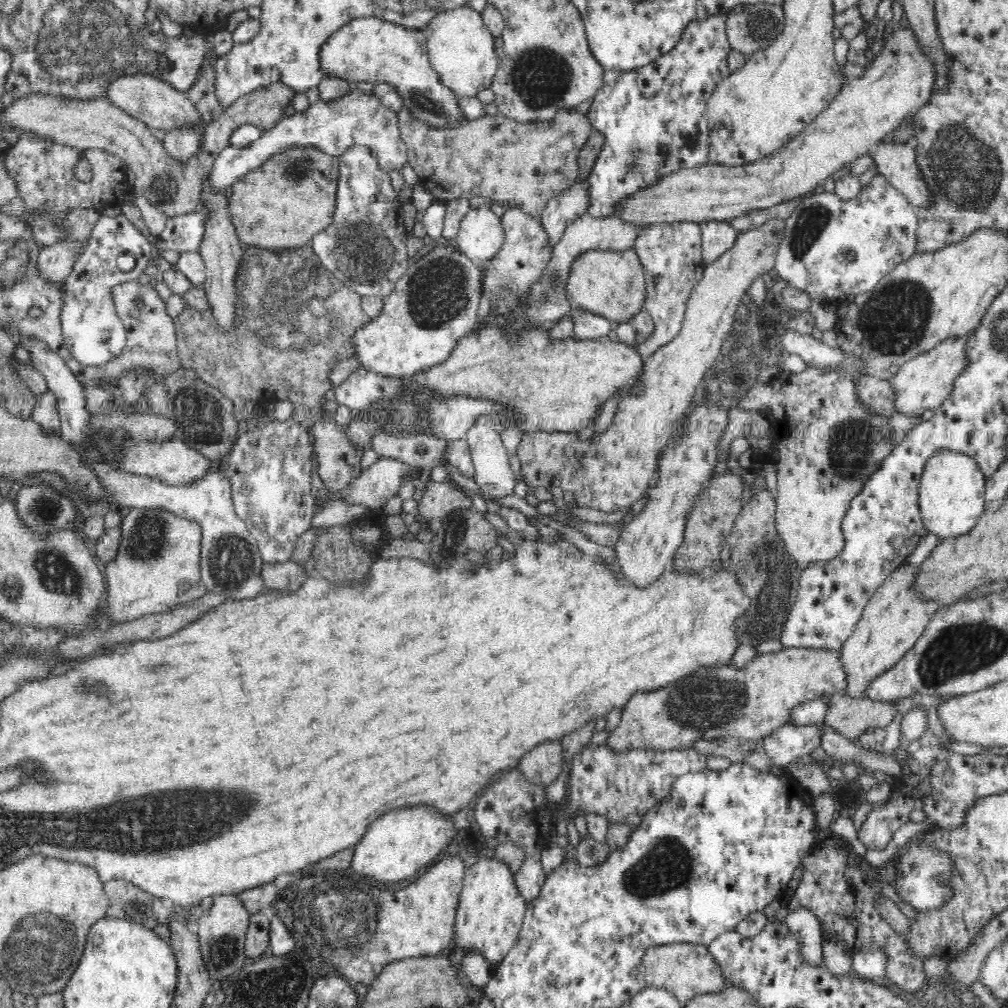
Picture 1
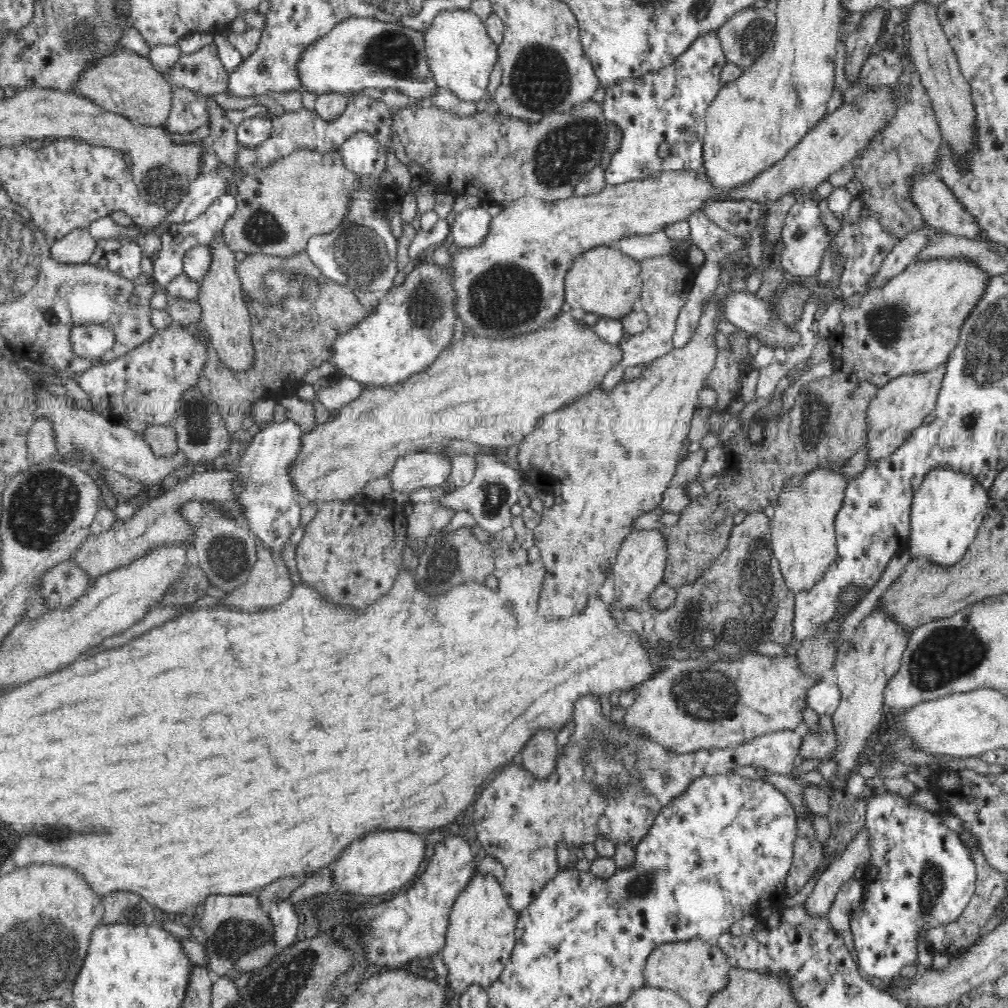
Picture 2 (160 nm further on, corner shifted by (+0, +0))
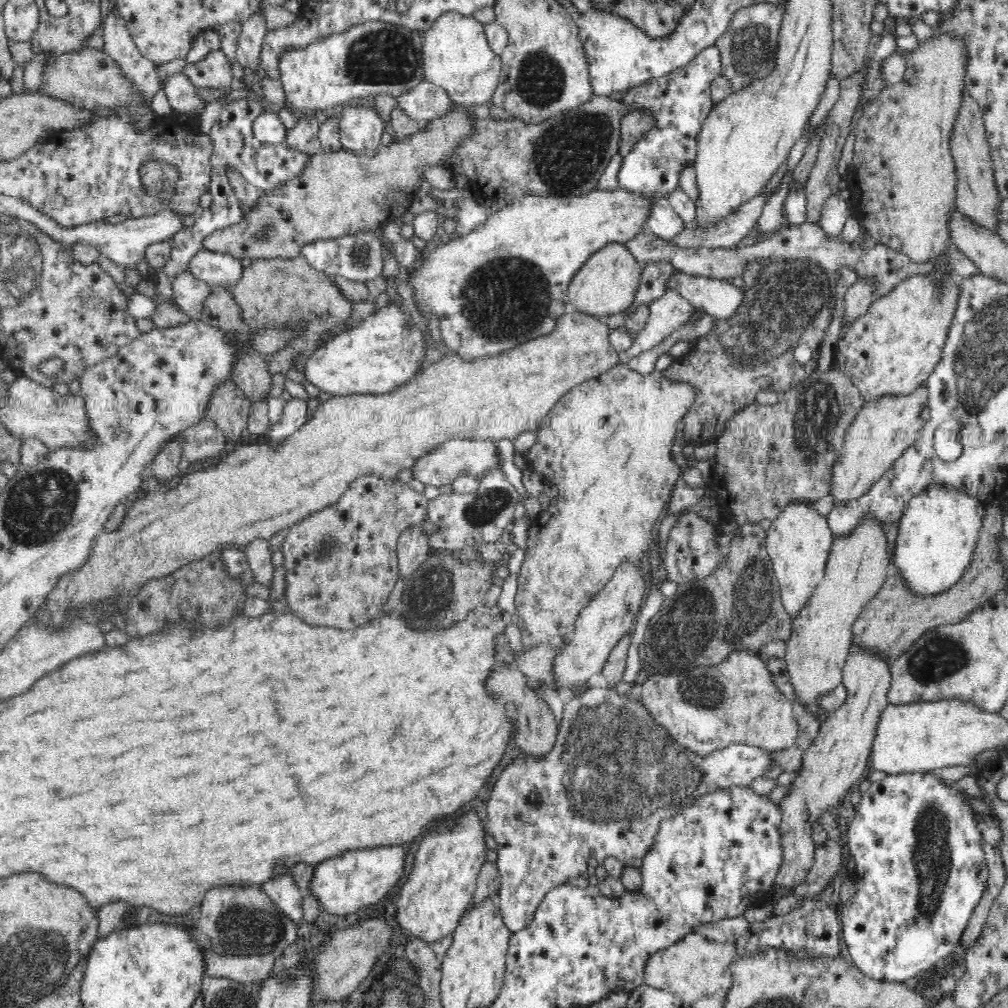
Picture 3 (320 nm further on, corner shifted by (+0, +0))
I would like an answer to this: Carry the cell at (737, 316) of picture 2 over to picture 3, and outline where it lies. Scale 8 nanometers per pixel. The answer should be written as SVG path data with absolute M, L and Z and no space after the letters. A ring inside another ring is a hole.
M676 269L668 276L666 289L674 289L694 308L715 319L730 318L744 300L742 288L734 287L727 280L692 276Z

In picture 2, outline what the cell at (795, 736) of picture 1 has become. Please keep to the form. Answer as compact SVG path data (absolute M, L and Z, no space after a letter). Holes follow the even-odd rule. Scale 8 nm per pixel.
M592 697L578 702L578 712L574 712L574 727L570 727L568 742L557 752L555 772L546 778L536 778L522 764L508 764L500 768L476 800L474 824L476 838L480 840L487 854L502 863L504 878L500 881L506 901L516 911L517 919L540 894L550 879L560 870L558 844L562 843L570 854L584 845L594 845L600 837L606 837L615 845L622 843L636 850L638 843L647 835L655 816L669 805L671 800L681 795L686 786L695 778L710 775L732 774L738 766L752 766L776 775L788 775L798 756L802 744L802 730L774 731L754 737L738 746L700 749L693 753L678 754L657 744L649 736L635 732L626 726L626 721L612 722L604 716L601 703Z

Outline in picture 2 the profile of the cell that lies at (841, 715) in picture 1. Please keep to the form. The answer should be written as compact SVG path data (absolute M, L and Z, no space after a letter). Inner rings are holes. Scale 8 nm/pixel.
M819 714L817 721L818 730L802 728L802 744L798 748L798 756L801 760L821 760L828 757L834 750L834 727L830 715Z

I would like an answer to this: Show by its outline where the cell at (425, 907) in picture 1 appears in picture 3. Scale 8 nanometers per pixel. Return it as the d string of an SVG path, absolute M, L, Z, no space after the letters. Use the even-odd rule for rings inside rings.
M473 808L457 816L454 824L444 828L442 833L428 833L414 850L414 860L411 872L402 884L398 904L398 928L402 928L406 936L422 939L426 942L436 942L436 940L447 940L451 933L454 933L459 926L462 915L471 906L473 892L476 890L477 878L484 862L486 862L486 839L488 835L483 826L483 816L479 817L478 812Z

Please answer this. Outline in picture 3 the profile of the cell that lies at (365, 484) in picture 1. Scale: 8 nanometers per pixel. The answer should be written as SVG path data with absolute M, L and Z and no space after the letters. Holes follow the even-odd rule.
M455 439L444 442L434 449L430 454L422 456L411 468L414 473L414 479L422 482L424 485L440 487L452 485L455 479L463 474L468 474L474 479L481 481L483 476L493 470L502 470L502 450L497 442L466 439Z

